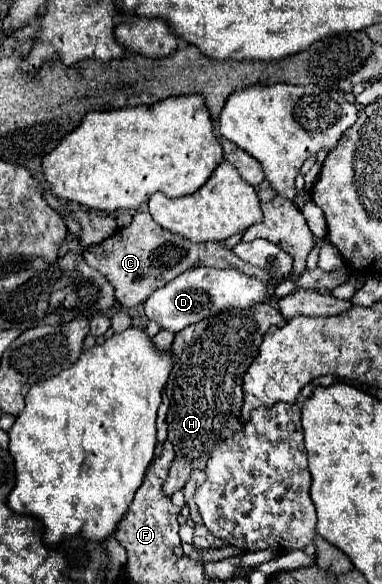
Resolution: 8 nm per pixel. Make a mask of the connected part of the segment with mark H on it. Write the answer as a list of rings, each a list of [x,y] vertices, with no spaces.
[[[262,302],[262,304],[254,304],[250,308],[244,308],[244,310],[240,310],[240,308],[224,310],[216,316],[210,316],[198,324],[192,324],[192,326],[188,326],[176,334],[174,344],[172,344],[172,352],[176,354],[178,360],[174,362],[172,372],[168,376],[168,382],[166,382],[166,396],[170,400],[168,418],[166,418],[168,440],[174,444],[176,458],[170,464],[168,476],[166,476],[164,486],[162,486],[162,492],[166,496],[172,496],[174,492],[178,492],[184,486],[186,478],[190,478],[190,472],[194,468],[204,470],[212,448],[244,426],[240,422],[242,376],[248,370],[248,366],[252,364],[254,356],[258,354],[258,348],[260,348],[260,342],[262,342],[262,336],[266,334],[266,330],[270,326],[284,326],[284,324],[286,324],[286,320],[282,318],[280,310],[274,308],[272,304]]]

